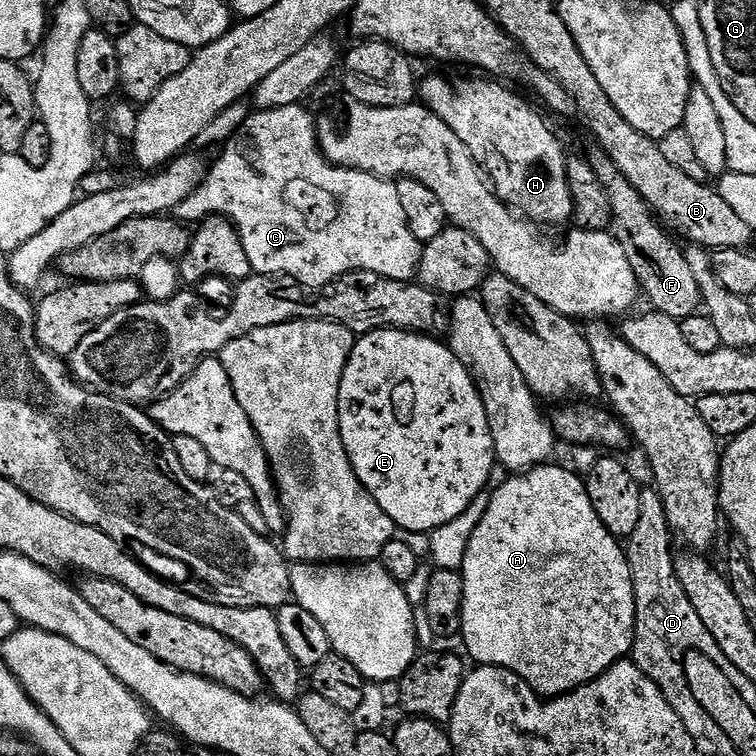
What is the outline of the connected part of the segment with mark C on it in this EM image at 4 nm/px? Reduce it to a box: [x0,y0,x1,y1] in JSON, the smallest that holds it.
[174,103,422,288]

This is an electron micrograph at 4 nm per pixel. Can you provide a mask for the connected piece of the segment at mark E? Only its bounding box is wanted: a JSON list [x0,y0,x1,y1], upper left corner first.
[338,328,497,534]

